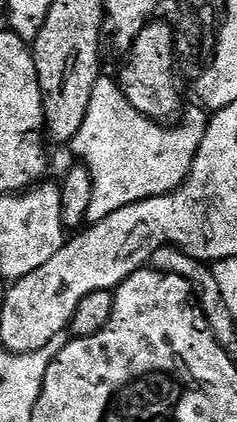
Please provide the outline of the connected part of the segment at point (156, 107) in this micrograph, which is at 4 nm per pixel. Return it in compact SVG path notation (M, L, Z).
M159 20L148 21L141 35L137 35L137 39L126 54L127 66L117 73L117 80L125 99L129 99L129 103L133 103L133 107L137 107L141 115L150 117L152 121L167 123L172 120L170 117L175 112L178 114L184 108L184 105L183 97L179 94L179 81L175 78L175 69L177 73L175 30L168 22L166 25Z

